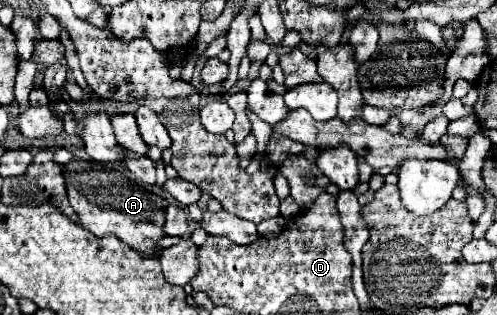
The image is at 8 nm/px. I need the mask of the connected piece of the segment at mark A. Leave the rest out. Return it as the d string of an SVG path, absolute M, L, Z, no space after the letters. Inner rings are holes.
M73 158L69 164L65 164L65 186L67 186L69 202L75 208L77 216L79 216L79 224L85 230L89 230L95 236L113 234L121 242L125 242L131 248L135 248L137 252L141 252L145 256L155 256L155 246L157 246L157 240L163 238L163 230L161 228L165 224L165 210L161 208L163 206L163 198L159 194L155 194L153 190L149 190L143 182L133 180L131 172L127 168L121 170L121 168L97 164L93 160Z

